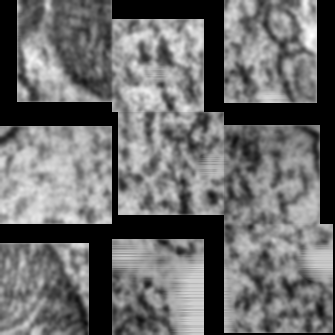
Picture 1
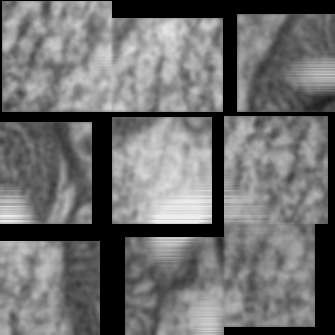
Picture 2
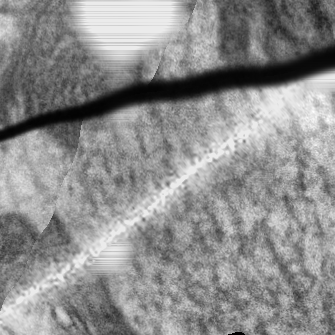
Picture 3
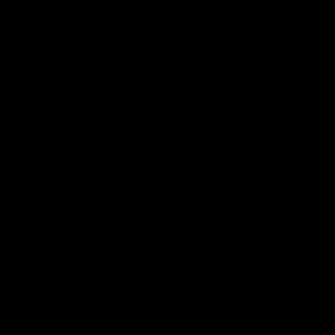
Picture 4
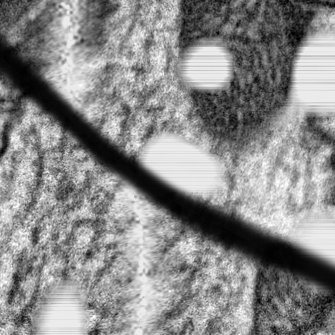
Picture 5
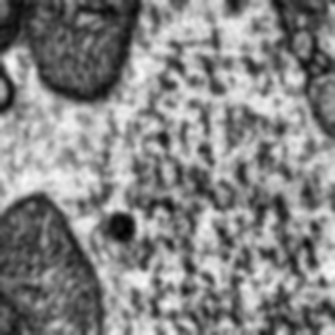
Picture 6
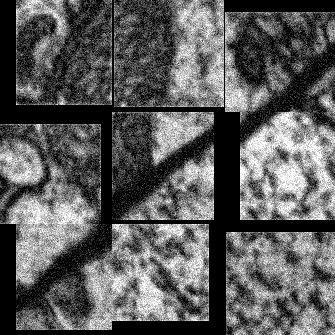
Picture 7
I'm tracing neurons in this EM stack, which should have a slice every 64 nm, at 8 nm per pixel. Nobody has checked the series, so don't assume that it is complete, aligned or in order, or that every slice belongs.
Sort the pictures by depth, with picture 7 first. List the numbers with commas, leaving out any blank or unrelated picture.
7, 3, 2, 5, 6, 1

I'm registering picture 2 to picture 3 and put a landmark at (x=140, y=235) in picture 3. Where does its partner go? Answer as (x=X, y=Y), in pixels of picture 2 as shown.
(x=92, y=52)

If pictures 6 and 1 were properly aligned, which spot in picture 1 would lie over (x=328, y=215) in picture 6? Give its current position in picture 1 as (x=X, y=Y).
(x=300, y=212)

